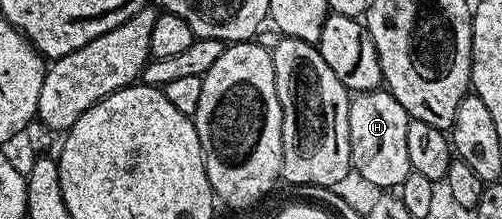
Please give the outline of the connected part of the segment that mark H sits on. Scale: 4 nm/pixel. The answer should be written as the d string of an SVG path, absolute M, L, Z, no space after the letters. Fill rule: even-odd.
M387 89L361 91L348 104L352 170L377 189L396 189L413 171L406 153L406 129L410 116Z

